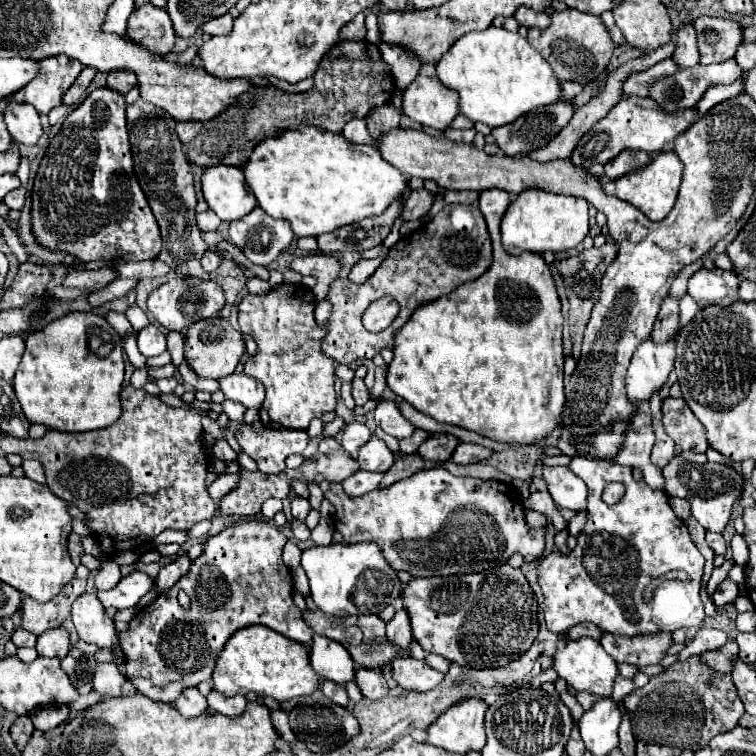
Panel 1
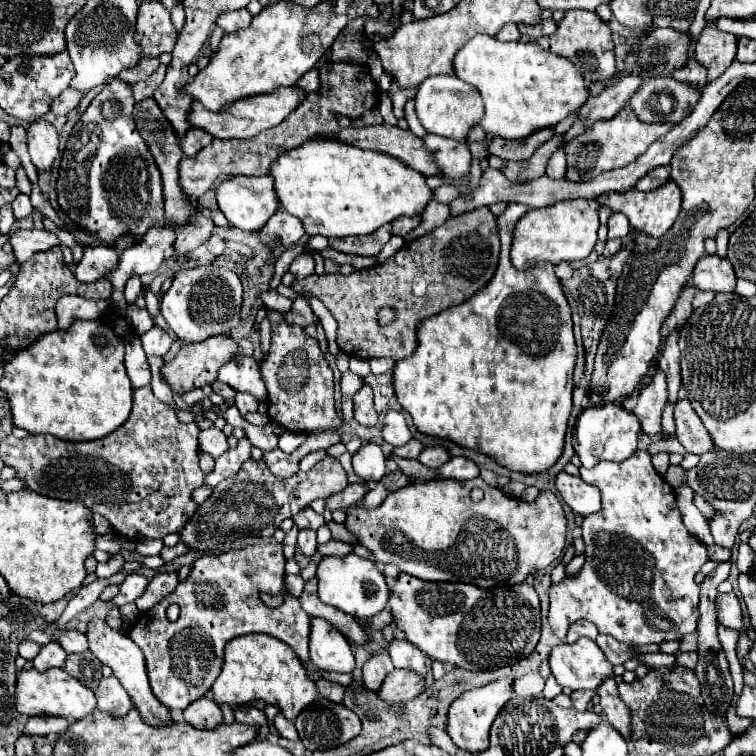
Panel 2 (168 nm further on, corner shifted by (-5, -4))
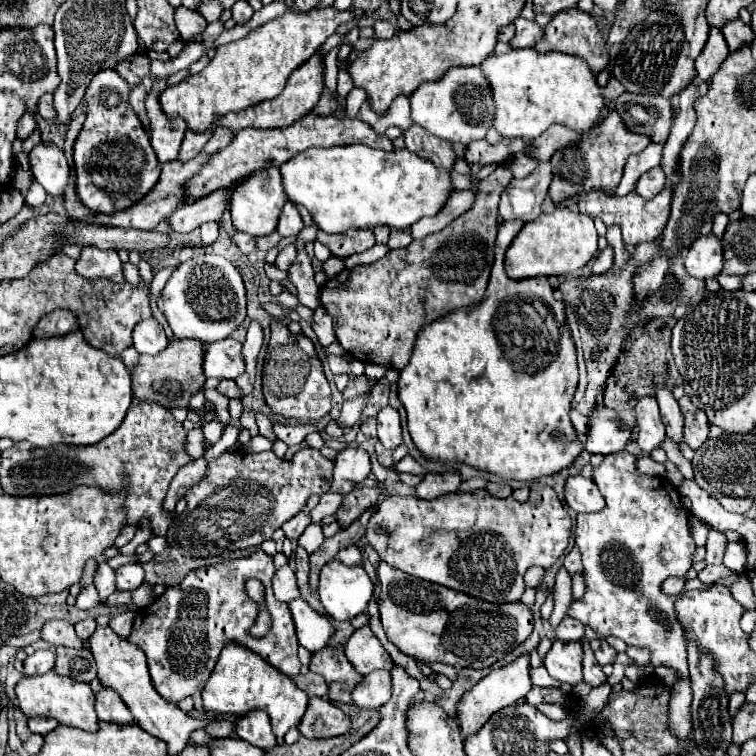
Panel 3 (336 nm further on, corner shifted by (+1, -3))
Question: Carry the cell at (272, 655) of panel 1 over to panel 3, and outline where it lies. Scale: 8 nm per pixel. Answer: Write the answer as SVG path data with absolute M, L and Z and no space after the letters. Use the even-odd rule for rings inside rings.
M227 643L221 651L221 657L203 689L203 709L217 711L217 713L233 713L243 715L251 709L263 709L271 717L273 733L277 739L283 739L283 735L295 727L301 719L301 715L307 709L309 695L301 691L291 677L281 675L275 667L269 667L265 659L259 655L253 655L249 647L241 647L239 643Z

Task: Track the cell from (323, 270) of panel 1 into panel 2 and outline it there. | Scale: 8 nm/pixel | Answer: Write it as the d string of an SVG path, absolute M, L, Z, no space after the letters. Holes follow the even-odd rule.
M299 254L299 256L291 262L289 272L291 272L297 280L307 278L307 276L311 276L311 274L315 272L315 262L313 262L313 258L311 258L309 254Z

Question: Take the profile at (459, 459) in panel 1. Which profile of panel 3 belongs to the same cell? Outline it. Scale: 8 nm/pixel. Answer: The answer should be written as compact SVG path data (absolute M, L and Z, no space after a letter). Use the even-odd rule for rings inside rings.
M445 471L445 473L427 473L423 481L417 485L415 495L421 499L435 499L439 495L447 495L451 491L457 491L461 485L461 473L459 471Z

